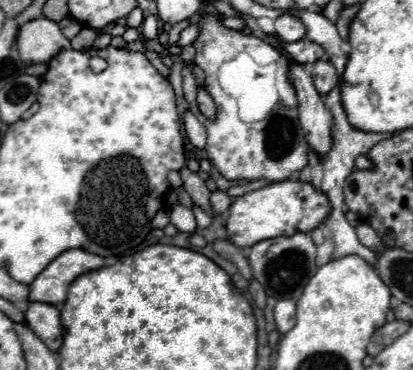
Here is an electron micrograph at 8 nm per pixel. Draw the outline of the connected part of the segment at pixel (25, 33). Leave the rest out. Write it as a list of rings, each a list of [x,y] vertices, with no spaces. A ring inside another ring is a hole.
[[[46,17],[24,23],[18,31],[16,45],[26,63],[48,63],[58,51],[70,49],[70,41],[62,35],[60,25]]]

